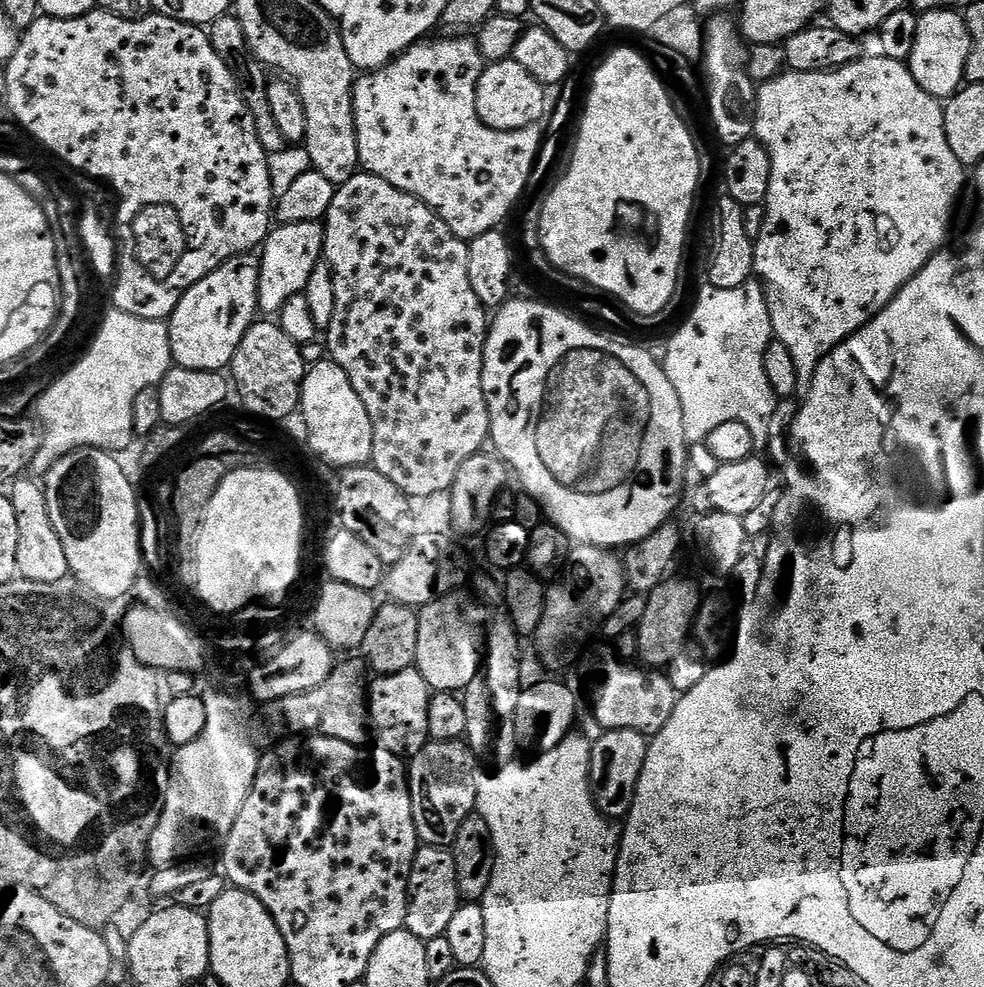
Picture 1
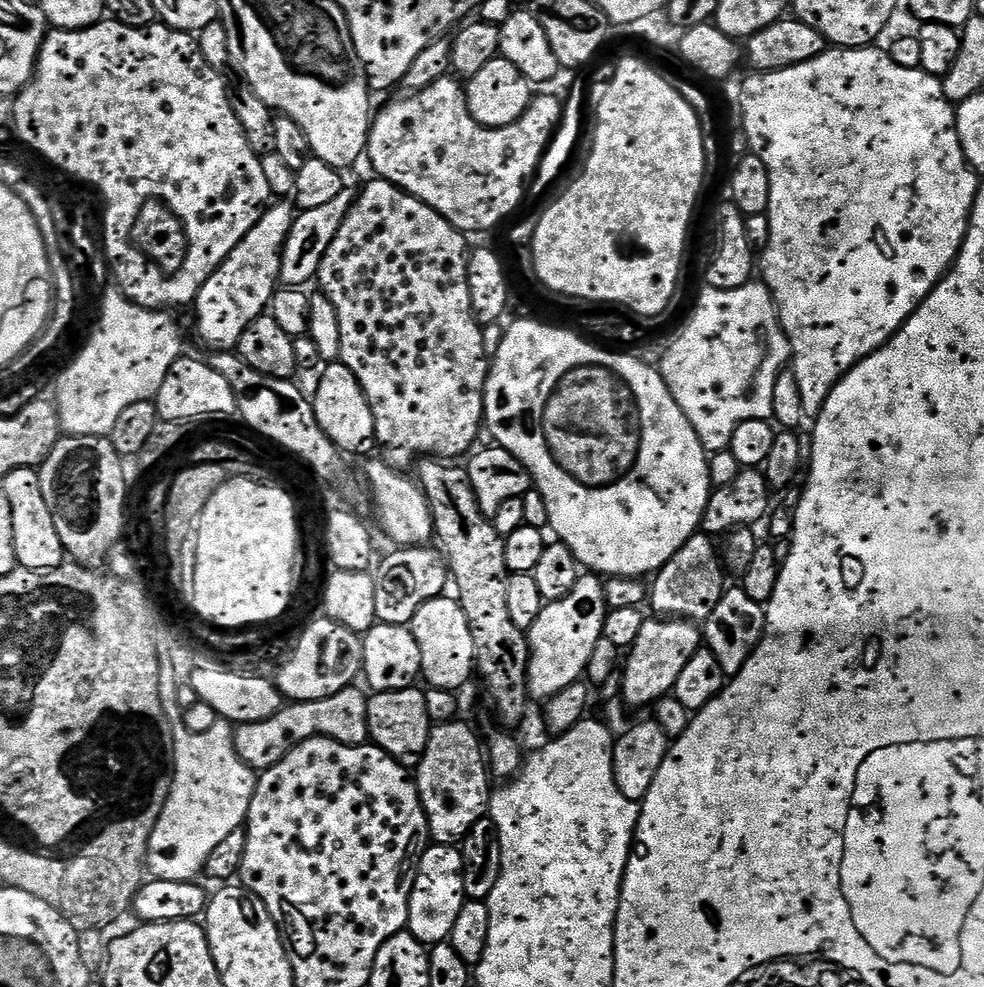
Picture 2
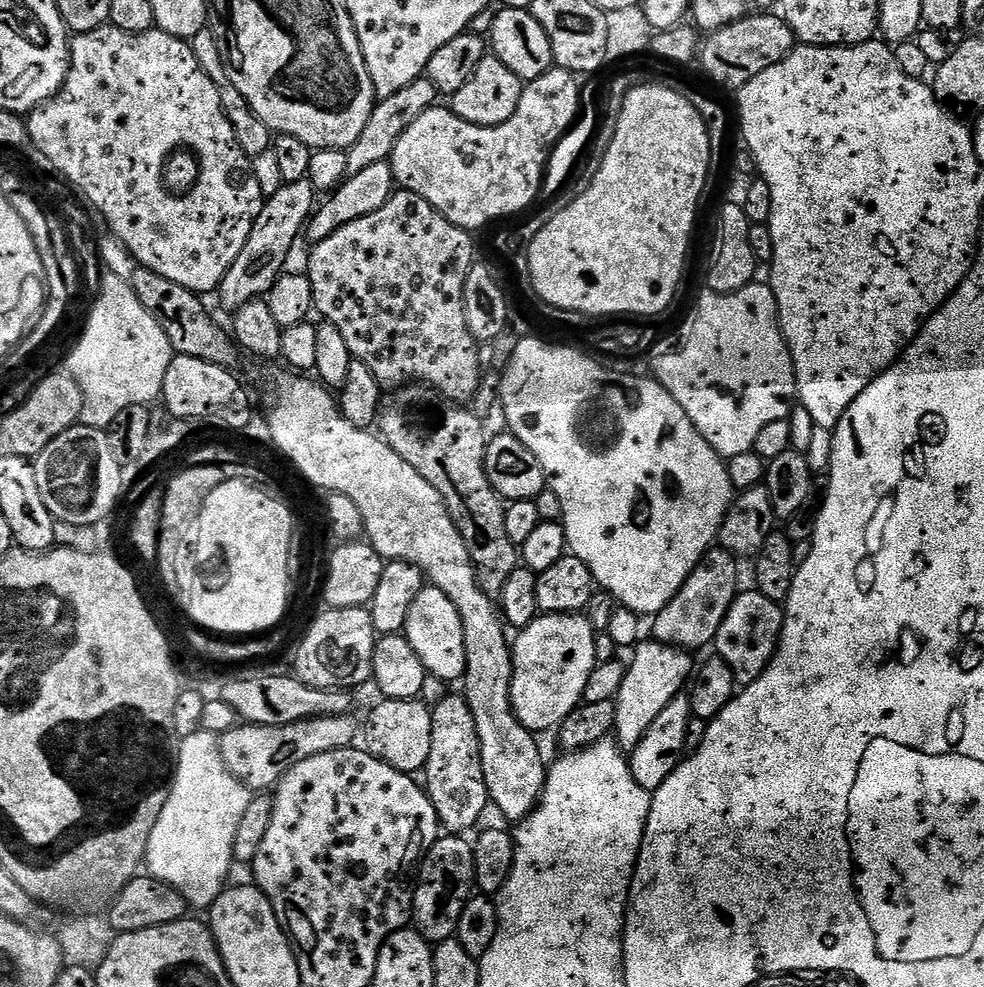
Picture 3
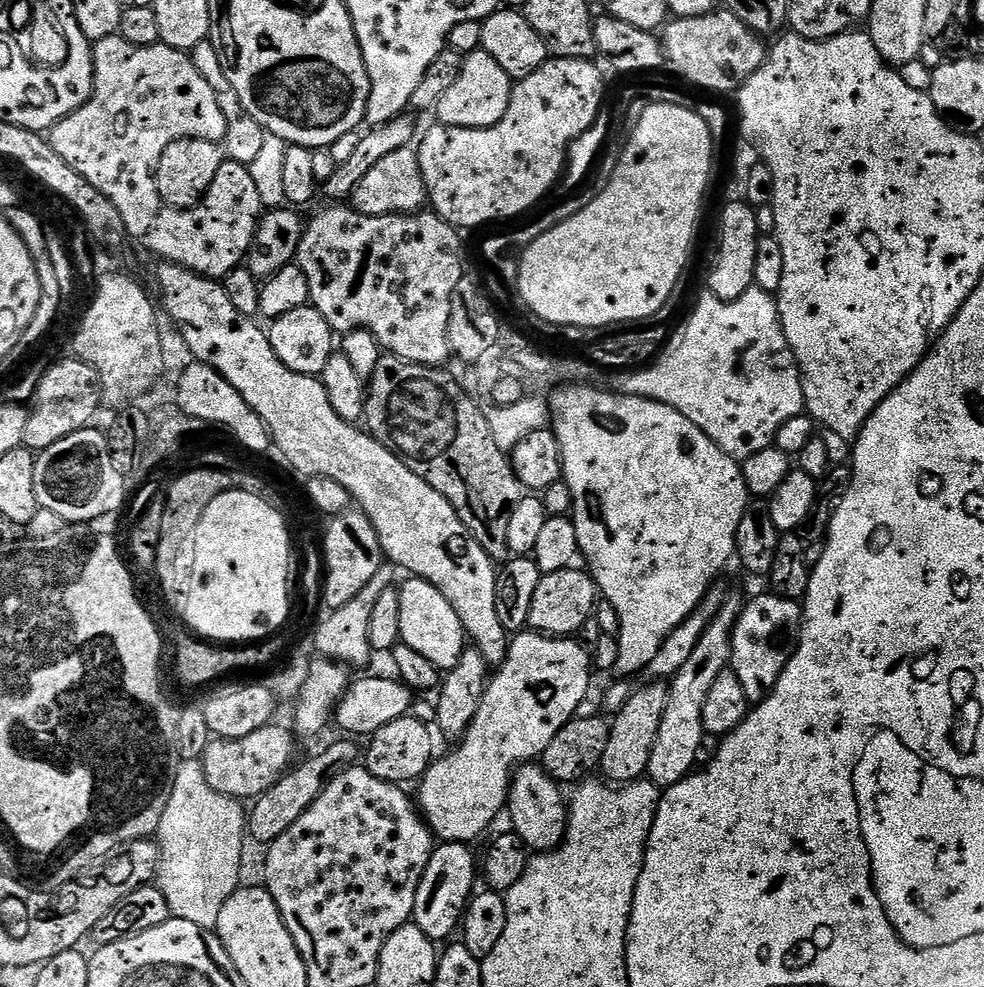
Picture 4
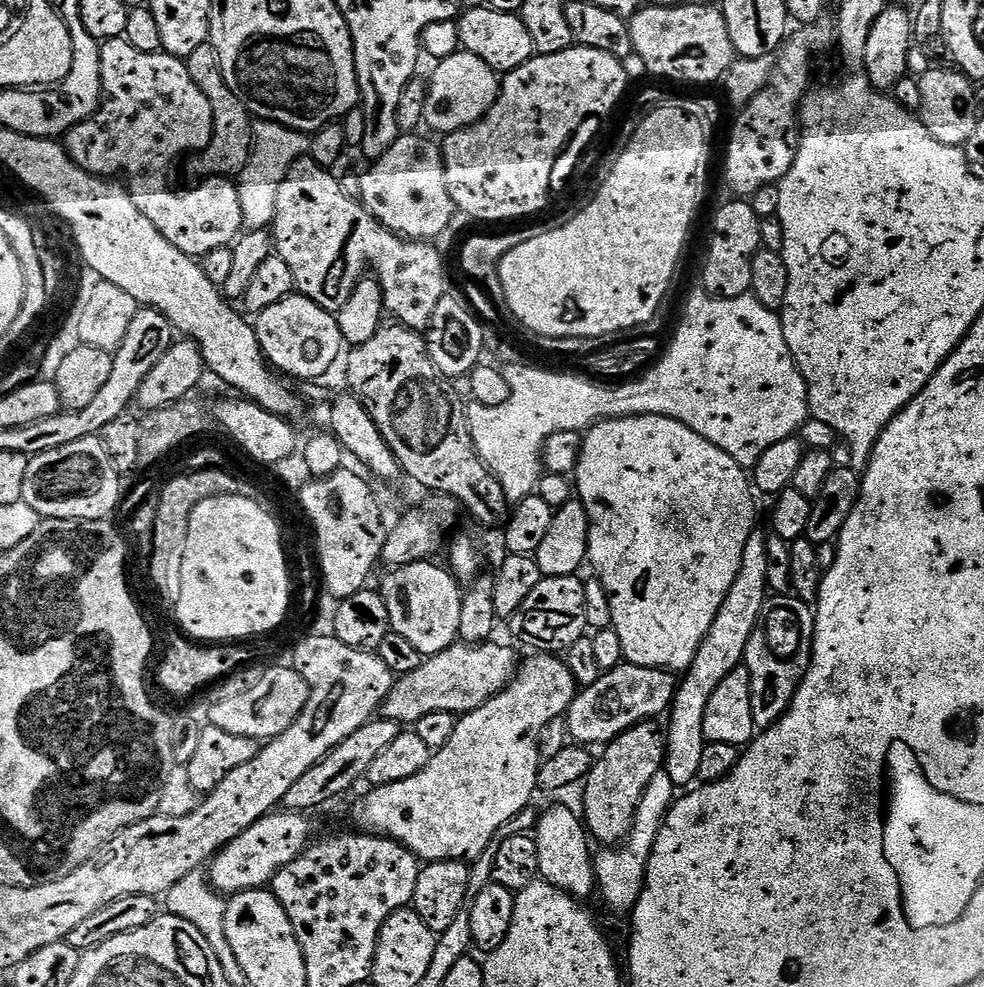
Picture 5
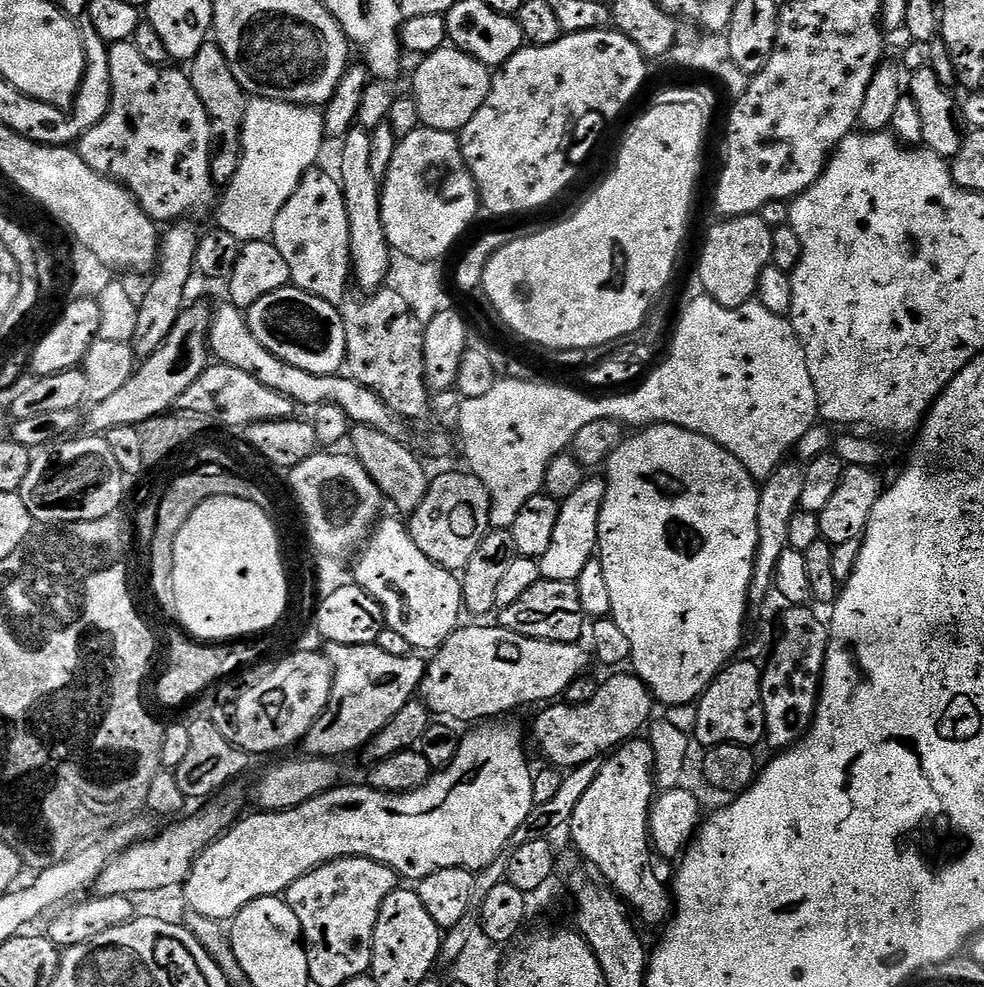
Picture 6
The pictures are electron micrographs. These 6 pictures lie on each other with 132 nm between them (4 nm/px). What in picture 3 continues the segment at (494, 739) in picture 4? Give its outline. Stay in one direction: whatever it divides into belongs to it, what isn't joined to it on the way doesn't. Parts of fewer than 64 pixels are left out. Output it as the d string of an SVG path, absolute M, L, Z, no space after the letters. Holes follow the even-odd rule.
M540 614L525 628L519 629L512 644L512 709L534 734L547 728L559 729L560 723L584 699L586 682L598 663L596 659L597 631L584 614Z

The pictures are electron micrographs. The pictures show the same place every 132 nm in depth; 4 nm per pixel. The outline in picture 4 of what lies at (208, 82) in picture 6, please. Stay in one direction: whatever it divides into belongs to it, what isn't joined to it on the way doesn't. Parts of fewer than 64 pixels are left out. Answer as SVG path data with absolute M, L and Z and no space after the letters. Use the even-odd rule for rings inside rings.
M211 39L198 42L198 46L191 49L192 61L198 66L198 70L210 82L218 102L222 106L222 112L226 114L228 129L221 145L215 140L175 140L162 154L162 158L156 167L156 185L158 194L169 208L195 208L207 197L210 186L218 174L220 167L226 163L226 157L231 163L246 164L251 166L254 158L258 158L262 151L262 142L266 135L264 127L254 118L250 118L244 107L240 104L238 94L230 86L230 78L226 78L226 67L222 53Z

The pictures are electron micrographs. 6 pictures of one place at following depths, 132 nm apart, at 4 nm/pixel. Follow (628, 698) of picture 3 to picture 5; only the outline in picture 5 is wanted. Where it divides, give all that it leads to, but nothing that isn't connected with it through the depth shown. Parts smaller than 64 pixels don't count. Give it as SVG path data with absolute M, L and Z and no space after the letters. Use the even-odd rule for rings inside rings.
M644 720L641 724L635 724L630 730L626 730L622 735L620 735L617 740L611 740L610 743L606 745L603 749L604 752L598 759L593 763L592 771L588 773L586 779L583 781L582 789L584 788L584 812L582 808L582 819L590 833L591 839L593 841L601 840L601 845L604 846L616 846L621 842L628 839L628 835L631 834L632 828L636 824L636 811L640 808L640 803L644 797L644 792L650 786L650 782L657 776L664 767L664 753L666 751L666 732L663 727L659 728L659 723L656 720Z

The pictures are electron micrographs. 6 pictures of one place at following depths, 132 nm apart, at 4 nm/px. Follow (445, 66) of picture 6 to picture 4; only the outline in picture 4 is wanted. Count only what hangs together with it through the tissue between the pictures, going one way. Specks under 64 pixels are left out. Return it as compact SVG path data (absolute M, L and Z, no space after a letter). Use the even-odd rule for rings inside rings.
M482 50L469 52L458 76L458 82L454 82L454 86L450 90L446 90L446 94L442 94L442 98L434 105L435 119L452 128L492 128L506 114L513 95L513 77L508 76L506 70L502 70L502 66L498 66L498 62L494 62L494 58L490 58L490 54L486 54Z

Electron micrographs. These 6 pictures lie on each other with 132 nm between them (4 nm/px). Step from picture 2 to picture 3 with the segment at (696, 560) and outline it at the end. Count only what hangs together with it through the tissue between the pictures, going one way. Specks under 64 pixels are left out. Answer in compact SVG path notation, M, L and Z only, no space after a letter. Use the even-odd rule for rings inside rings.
M719 546L708 549L708 553L698 562L696 569L686 578L686 582L674 598L655 616L651 617L651 635L659 644L669 644L675 648L693 650L704 648L715 641L718 630L736 600L737 557Z

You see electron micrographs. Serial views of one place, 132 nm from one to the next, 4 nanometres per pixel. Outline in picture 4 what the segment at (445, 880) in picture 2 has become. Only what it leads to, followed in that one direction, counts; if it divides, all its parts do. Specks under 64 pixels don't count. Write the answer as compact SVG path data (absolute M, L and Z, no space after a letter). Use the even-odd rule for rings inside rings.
M444 842L433 847L432 857L418 886L418 898L412 911L412 920L434 942L447 941L452 931L461 927L468 905L477 891L478 856L464 842Z

